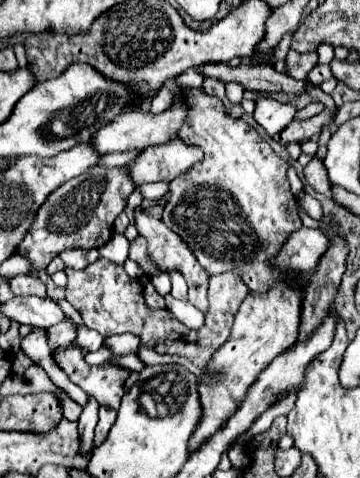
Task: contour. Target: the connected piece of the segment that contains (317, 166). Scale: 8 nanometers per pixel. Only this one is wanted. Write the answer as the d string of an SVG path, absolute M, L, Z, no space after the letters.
M314 156L308 163L308 166L303 170L304 180L318 192L322 192L324 196L332 198L330 194L330 182L328 182L328 176L326 176L326 168L322 164L322 160L318 156Z

